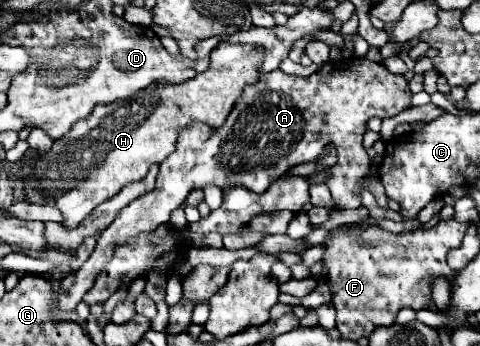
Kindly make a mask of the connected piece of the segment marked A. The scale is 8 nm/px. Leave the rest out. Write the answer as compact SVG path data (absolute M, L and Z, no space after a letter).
M343 59L343 61L329 61L323 67L319 67L317 73L309 77L297 77L297 75L287 75L281 69L263 73L259 83L249 85L245 93L237 99L231 115L227 117L225 125L219 129L209 129L207 125L193 123L185 127L177 139L177 149L161 163L159 175L155 189L133 199L133 203L125 205L119 213L117 219L99 235L95 251L89 255L89 259L83 263L83 267L73 273L63 277L57 287L55 287L55 299L59 309L75 309L77 303L83 299L83 295L93 287L95 277L99 271L111 261L113 253L121 243L125 243L127 237L137 237L139 233L145 231L155 231L163 223L169 221L169 215L173 209L177 209L189 195L191 189L203 189L205 185L217 185L221 189L231 187L231 185L243 185L249 191L263 193L271 181L281 177L285 171L289 171L295 165L313 161L317 159L319 153L327 143L333 143L337 147L337 165L327 169L331 175L325 181L327 187L331 189L333 201L337 209L355 209L361 205L359 201L359 181L369 173L369 157L363 149L363 133L365 133L365 123L371 117L393 117L399 115L401 111L411 107L411 89L407 85L407 79L403 75L391 73L383 63L375 63L369 59Z

